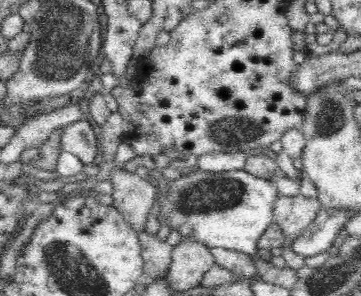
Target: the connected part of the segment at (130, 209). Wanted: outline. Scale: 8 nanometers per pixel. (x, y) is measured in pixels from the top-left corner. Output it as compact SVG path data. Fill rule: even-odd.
M122 165L115 167L109 175L112 183L113 206L122 217L140 233L146 223L157 196L157 186L136 173L124 170Z

